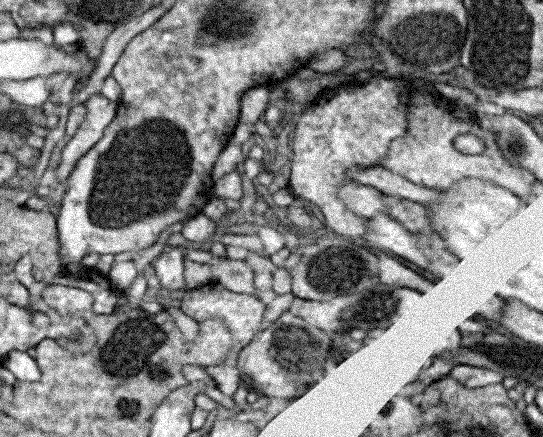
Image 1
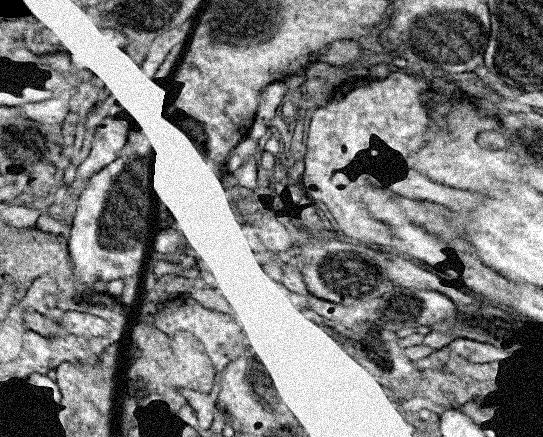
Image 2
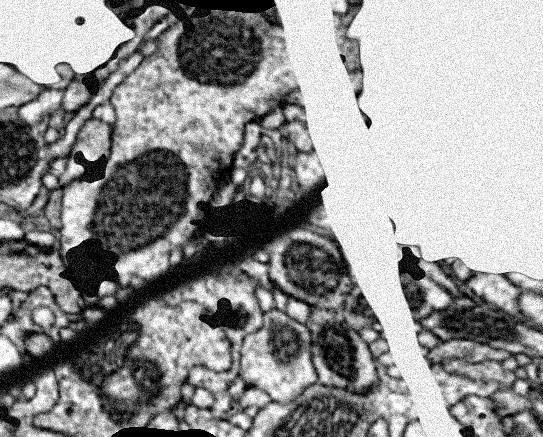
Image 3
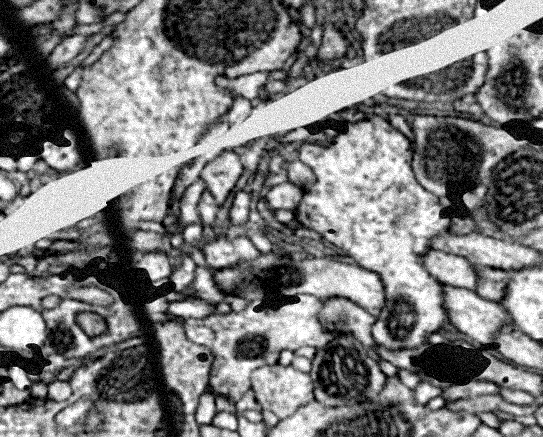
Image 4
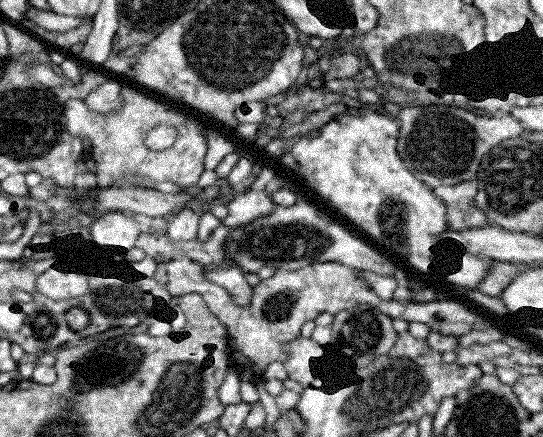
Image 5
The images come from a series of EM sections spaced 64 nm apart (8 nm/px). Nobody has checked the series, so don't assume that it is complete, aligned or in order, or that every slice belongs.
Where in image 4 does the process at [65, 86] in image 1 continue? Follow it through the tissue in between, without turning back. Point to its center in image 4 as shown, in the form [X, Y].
[71, 47]

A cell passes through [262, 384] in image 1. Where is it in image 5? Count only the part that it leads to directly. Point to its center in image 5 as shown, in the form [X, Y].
[303, 355]

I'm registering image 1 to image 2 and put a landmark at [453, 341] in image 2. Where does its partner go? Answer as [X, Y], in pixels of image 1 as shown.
[453, 369]

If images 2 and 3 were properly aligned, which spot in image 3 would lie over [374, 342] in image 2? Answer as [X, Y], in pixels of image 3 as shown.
[339, 349]

